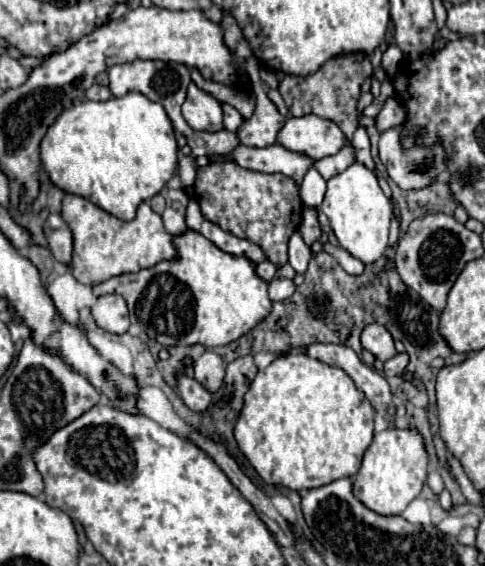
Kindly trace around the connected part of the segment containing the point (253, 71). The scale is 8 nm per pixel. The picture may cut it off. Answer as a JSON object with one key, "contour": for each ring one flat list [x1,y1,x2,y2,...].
{"contour":[[255,56,243,64,250,78,252,91,256,94,256,110,252,118,244,120,242,126,236,130,240,144,256,146,256,148,274,144,280,128,284,126,284,116,278,112,274,102,266,96,266,90,264,90,266,86,259,75,260,66,260,61]]}

